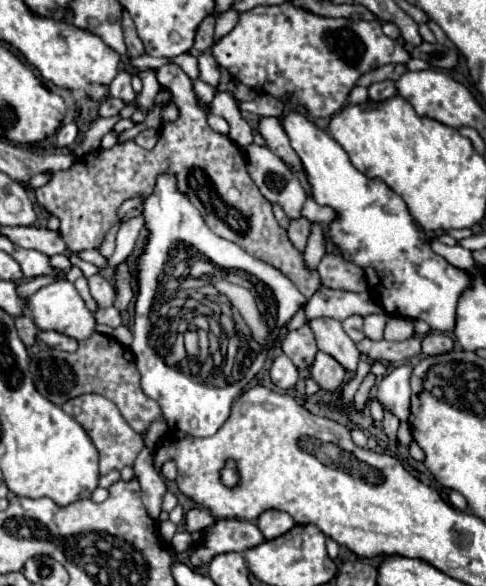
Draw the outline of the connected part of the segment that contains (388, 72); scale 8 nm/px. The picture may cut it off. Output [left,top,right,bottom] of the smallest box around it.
[357,64,405,88]

